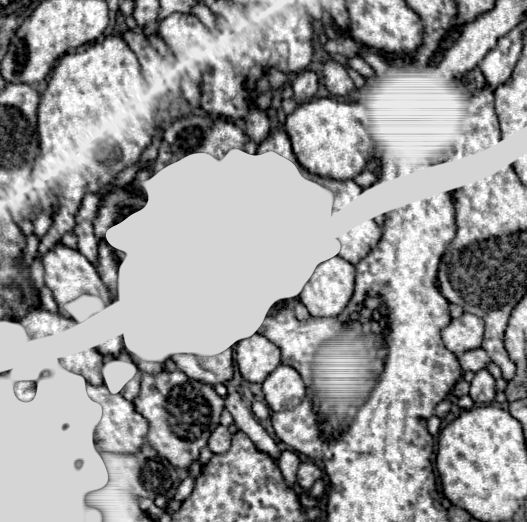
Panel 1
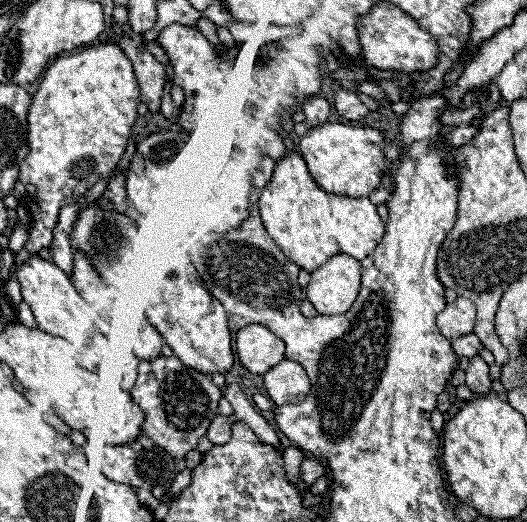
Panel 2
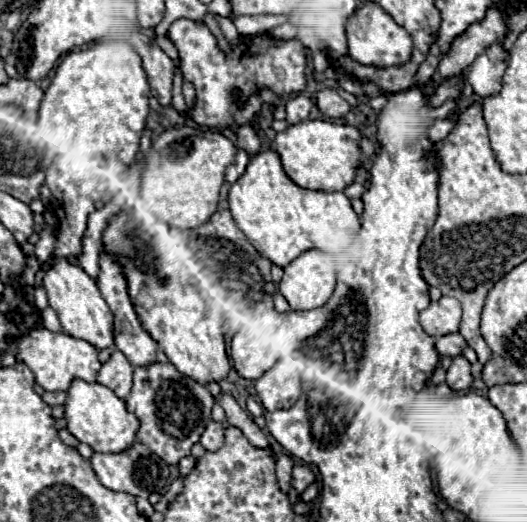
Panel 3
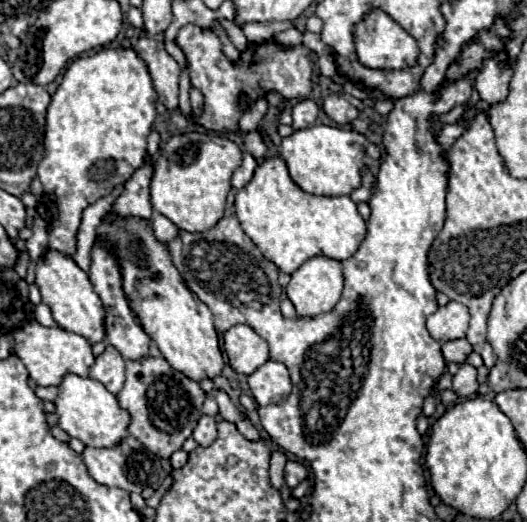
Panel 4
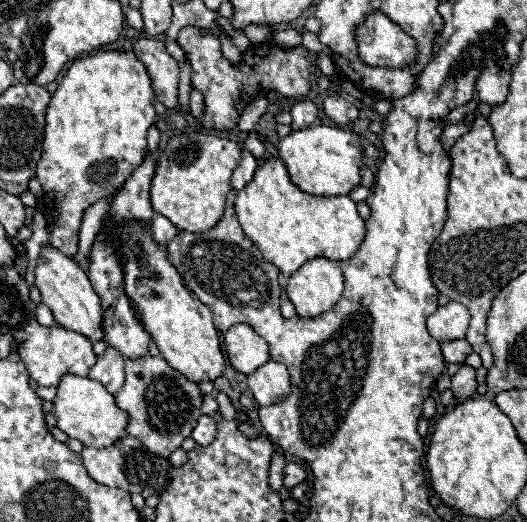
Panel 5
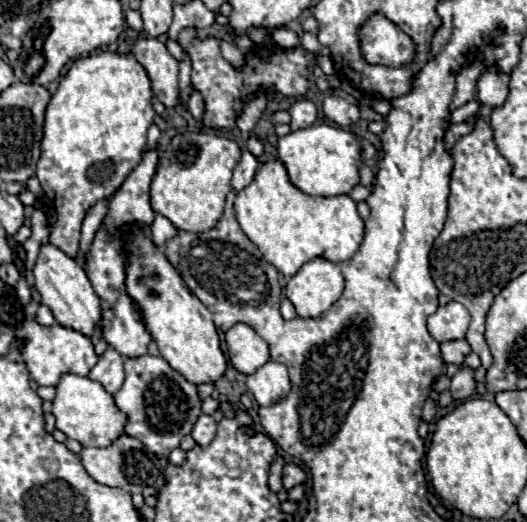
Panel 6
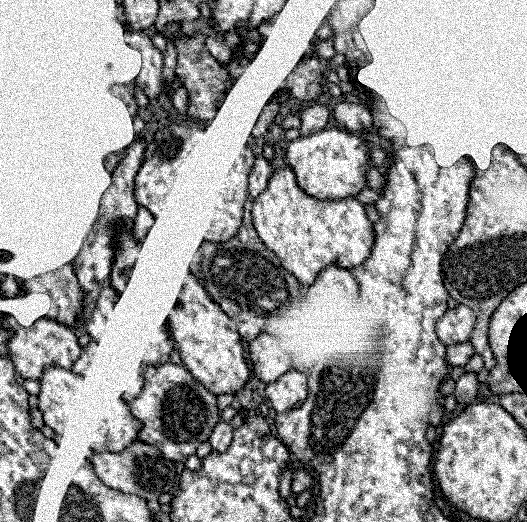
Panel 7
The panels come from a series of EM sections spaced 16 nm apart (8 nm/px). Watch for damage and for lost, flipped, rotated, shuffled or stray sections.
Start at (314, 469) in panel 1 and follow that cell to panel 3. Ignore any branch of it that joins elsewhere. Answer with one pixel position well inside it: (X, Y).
(302, 478)

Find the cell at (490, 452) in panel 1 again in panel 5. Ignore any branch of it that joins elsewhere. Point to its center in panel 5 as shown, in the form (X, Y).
(478, 461)

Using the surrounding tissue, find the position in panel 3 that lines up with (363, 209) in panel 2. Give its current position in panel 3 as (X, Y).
(338, 204)

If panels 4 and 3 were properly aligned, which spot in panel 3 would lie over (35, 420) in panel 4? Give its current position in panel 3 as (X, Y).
(42, 425)

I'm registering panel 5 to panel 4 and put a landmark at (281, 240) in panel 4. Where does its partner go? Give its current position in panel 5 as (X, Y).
(281, 240)

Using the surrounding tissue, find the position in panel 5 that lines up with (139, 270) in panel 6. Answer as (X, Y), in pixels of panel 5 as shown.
(139, 270)

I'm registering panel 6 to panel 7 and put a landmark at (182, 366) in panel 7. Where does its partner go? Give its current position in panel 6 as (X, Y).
(160, 357)

